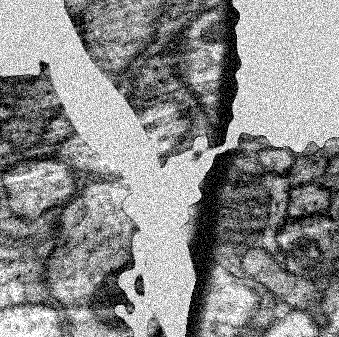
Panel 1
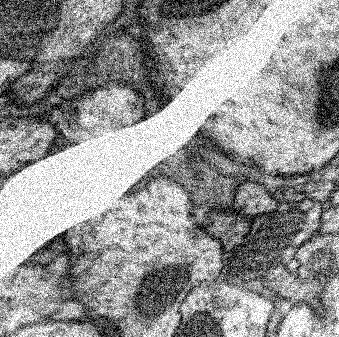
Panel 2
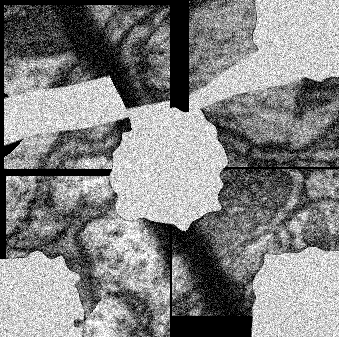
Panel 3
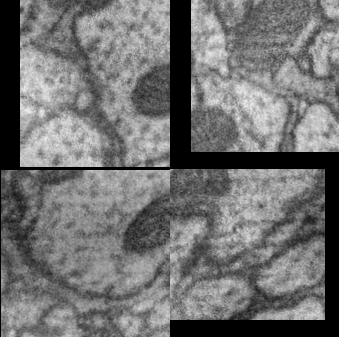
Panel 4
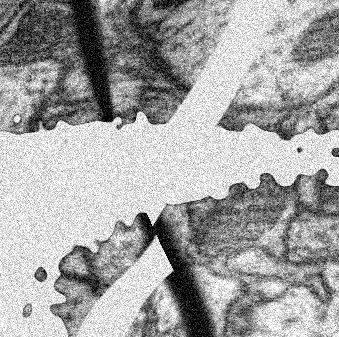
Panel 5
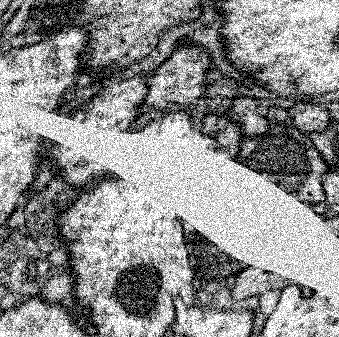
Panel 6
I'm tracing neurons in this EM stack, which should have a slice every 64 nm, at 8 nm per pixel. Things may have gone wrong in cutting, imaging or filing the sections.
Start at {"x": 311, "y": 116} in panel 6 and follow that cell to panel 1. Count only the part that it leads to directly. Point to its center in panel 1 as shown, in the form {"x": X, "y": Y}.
{"x": 277, "y": 160}

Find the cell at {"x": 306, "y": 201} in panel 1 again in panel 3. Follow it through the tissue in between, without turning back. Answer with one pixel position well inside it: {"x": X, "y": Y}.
{"x": 331, "y": 183}

